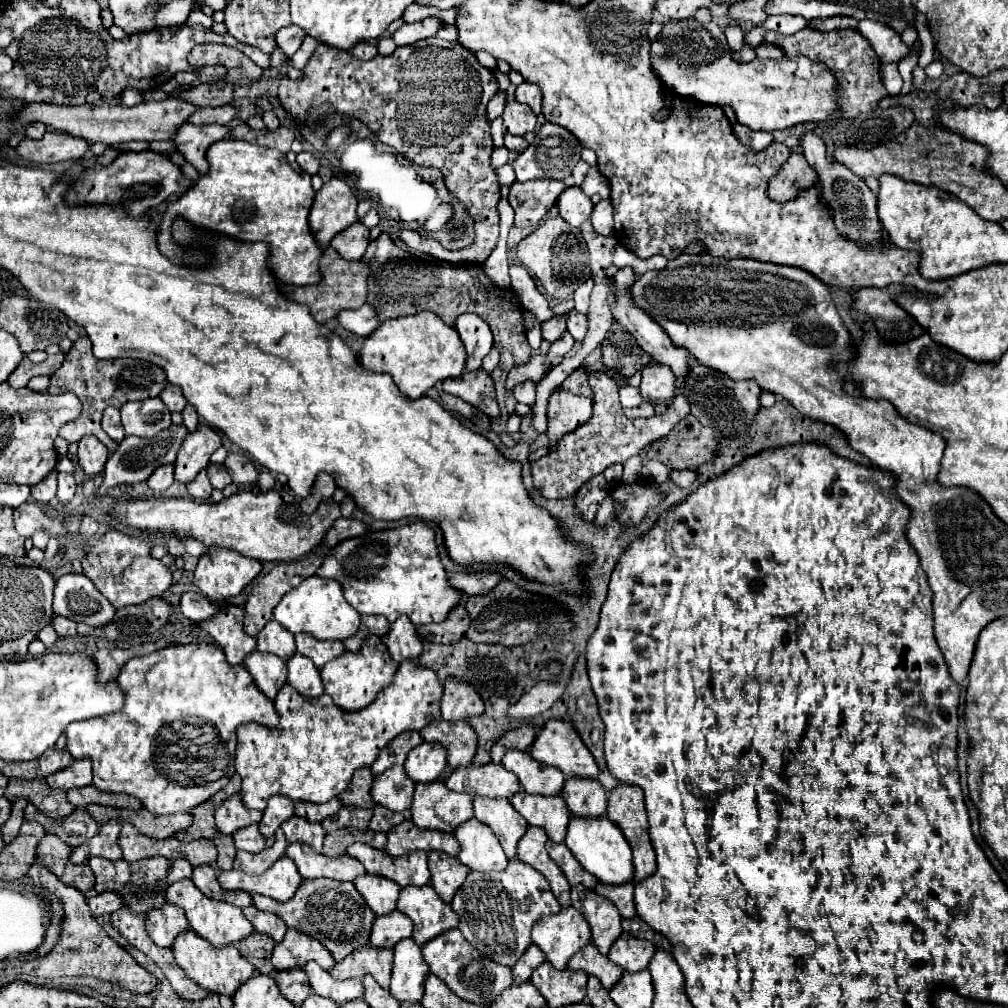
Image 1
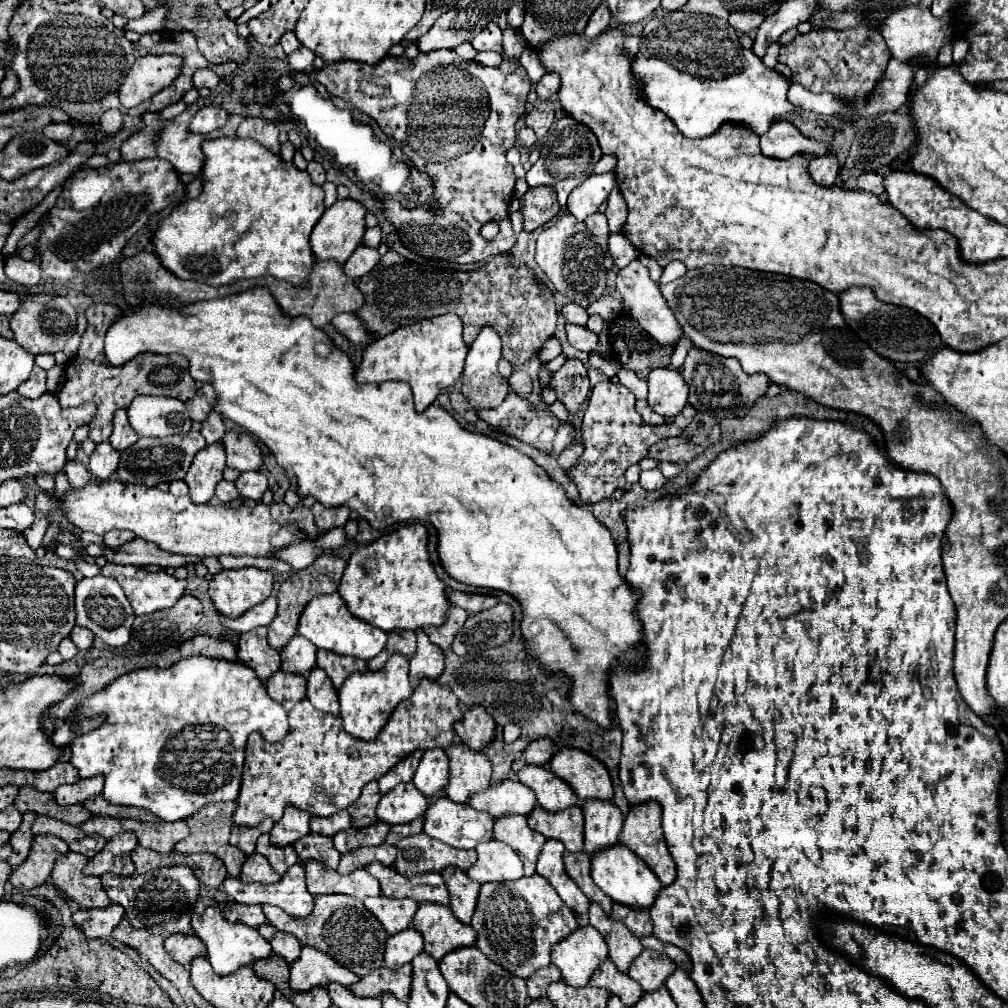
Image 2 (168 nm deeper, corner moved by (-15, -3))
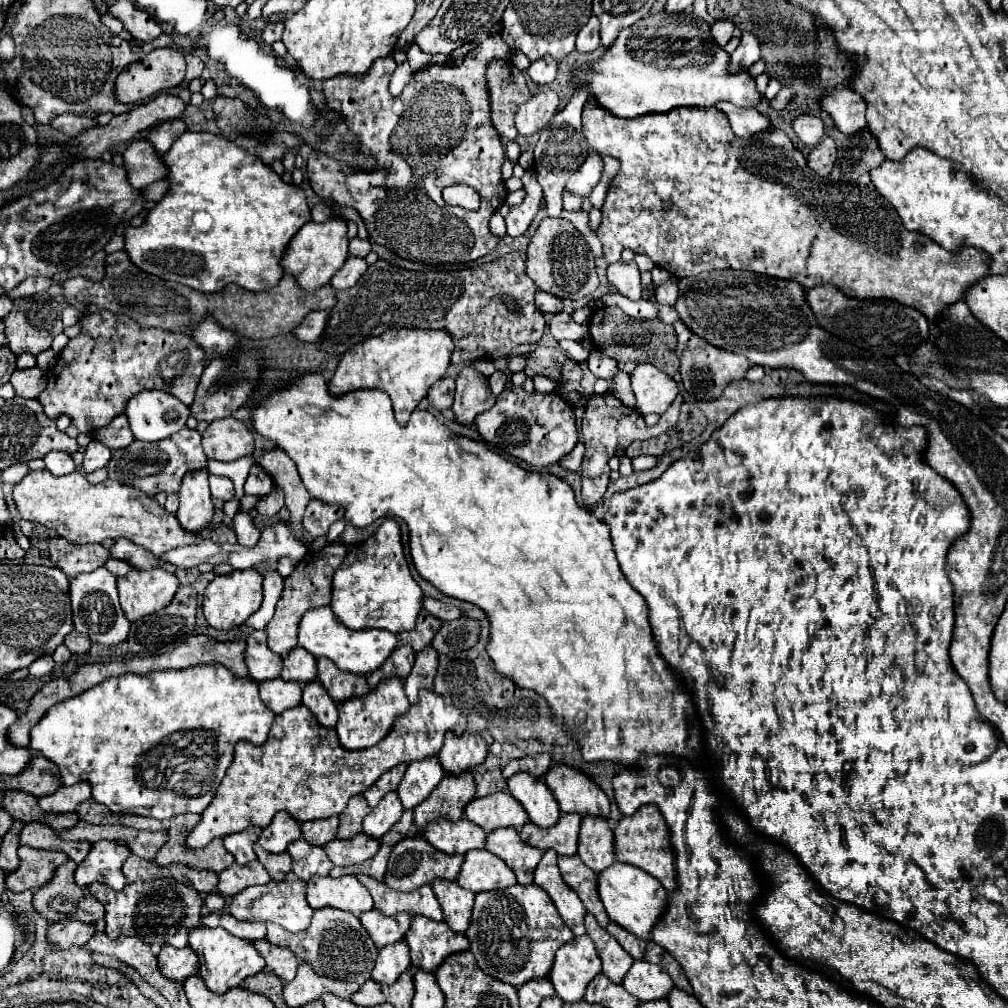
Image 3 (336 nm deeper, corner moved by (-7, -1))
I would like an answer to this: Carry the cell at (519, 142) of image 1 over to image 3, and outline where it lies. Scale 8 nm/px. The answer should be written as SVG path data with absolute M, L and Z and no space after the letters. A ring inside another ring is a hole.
M489 61L487 91L491 97L491 123L503 139L513 141L517 137L513 117L519 105L531 97L523 73L509 61Z

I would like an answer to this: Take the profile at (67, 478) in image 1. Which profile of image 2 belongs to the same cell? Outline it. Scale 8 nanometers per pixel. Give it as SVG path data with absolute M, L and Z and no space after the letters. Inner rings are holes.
M77 461L65 463L65 471L67 471L67 477L73 487L83 487L89 481L89 473L83 463L77 463Z

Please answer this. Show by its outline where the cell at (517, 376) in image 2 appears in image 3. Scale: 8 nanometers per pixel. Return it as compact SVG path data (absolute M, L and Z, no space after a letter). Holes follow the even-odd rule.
M495 371L487 381L489 381L491 393L495 393L495 397L499 397L499 393L501 393L503 387L505 387L505 383L509 381L509 375L507 375L505 371Z

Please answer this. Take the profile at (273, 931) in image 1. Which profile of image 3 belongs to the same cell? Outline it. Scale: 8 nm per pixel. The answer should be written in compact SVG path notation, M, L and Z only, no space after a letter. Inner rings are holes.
M265 939L255 941L253 945L255 945L257 953L265 959L265 963L267 963L265 969L267 971L271 971L273 975L281 977L281 981L285 981L285 983L289 983L289 981L295 979L295 971L297 971L299 963L297 963L295 955L289 949L275 947L269 941L265 941Z

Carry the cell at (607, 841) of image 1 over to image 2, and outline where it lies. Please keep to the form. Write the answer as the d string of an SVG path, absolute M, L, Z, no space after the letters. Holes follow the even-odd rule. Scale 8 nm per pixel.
M615 843L615 847L607 847L607 851L599 851L599 855L591 855L591 877L597 883L597 887L601 887L613 901L635 909L641 907L649 909L663 887L659 879L649 871L649 867L623 843Z

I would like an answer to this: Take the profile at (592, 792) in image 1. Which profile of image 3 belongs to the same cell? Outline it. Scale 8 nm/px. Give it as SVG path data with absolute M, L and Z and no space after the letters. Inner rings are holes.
M585 817L579 831L579 853L581 861L595 873L605 871L615 863L613 831L601 817Z

